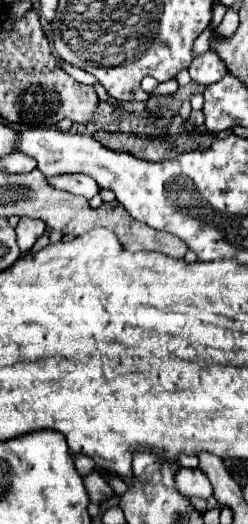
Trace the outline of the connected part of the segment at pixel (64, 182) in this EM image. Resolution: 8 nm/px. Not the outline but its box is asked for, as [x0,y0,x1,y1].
[48,174,100,198]

